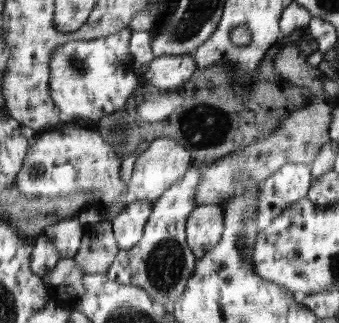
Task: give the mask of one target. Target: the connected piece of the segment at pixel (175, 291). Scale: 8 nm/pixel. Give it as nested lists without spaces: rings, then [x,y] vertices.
[[[191,163],[187,168],[187,172],[156,198],[151,204],[151,210],[142,233],[142,238],[130,249],[118,249],[112,263],[104,272],[109,280],[142,288],[153,300],[162,305],[171,304],[176,299],[176,296],[179,296],[179,293],[184,290],[185,282],[191,276],[196,259],[190,253],[185,241],[185,221],[193,207],[196,206],[196,202],[193,201],[195,200],[195,186],[199,182],[201,169],[204,166],[206,165],[196,167]]]

